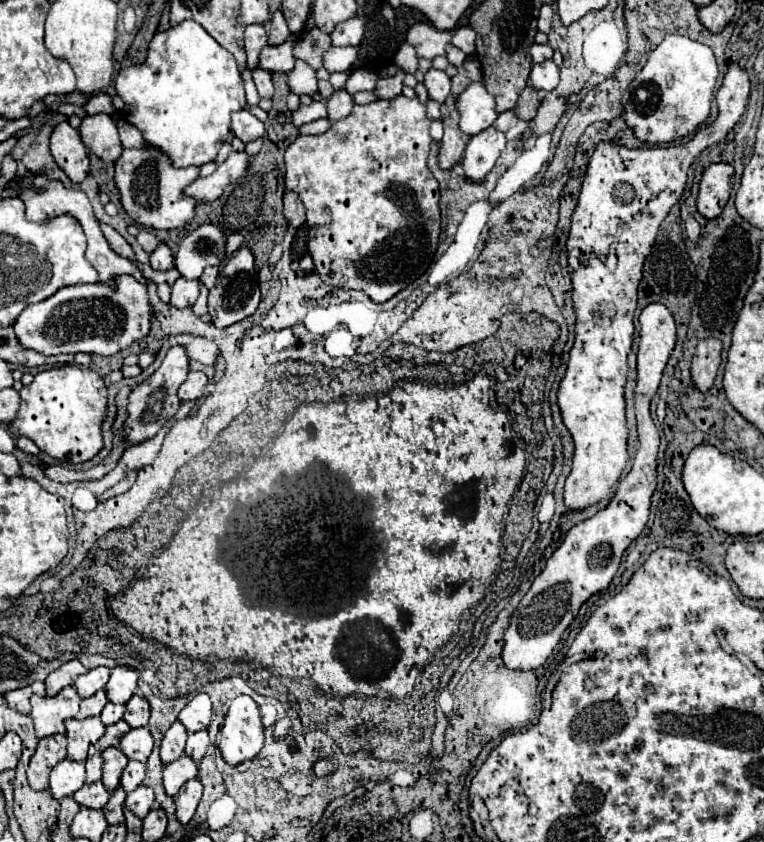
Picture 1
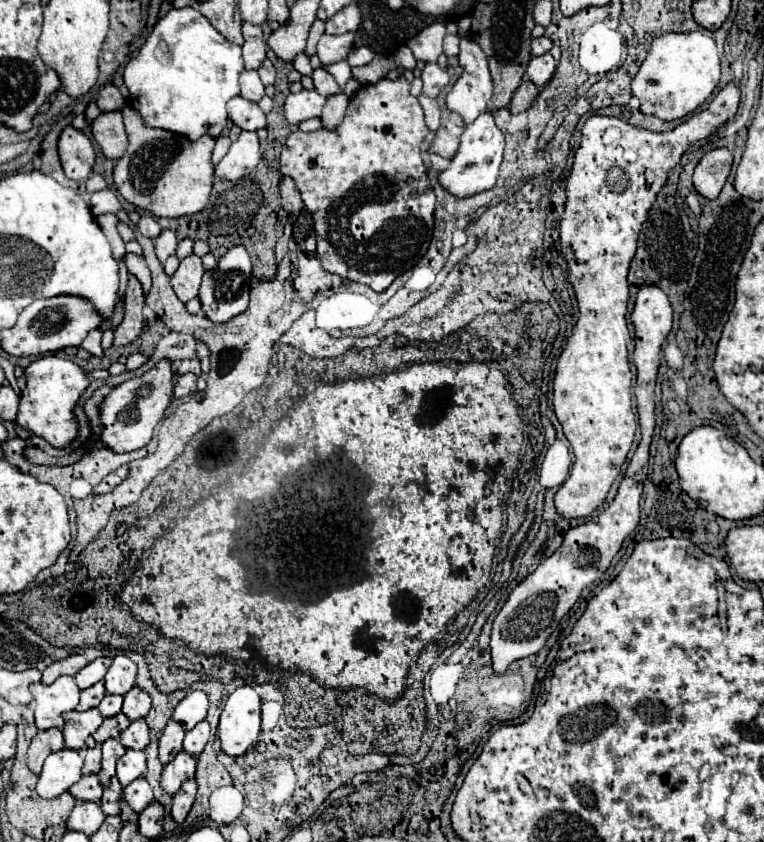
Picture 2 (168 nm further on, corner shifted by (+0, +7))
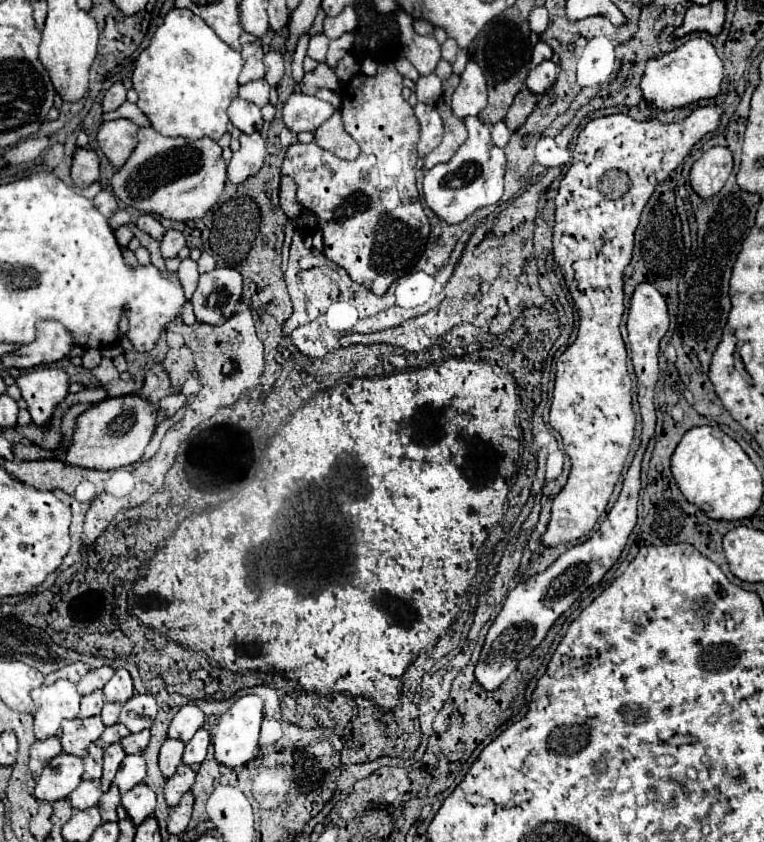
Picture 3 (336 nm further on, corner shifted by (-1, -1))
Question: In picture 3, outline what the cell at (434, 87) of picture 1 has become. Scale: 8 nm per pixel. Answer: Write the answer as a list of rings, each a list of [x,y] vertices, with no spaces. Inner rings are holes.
[[[435,73],[419,77],[419,81],[415,83],[415,95],[421,103],[435,105],[441,97],[441,79]]]

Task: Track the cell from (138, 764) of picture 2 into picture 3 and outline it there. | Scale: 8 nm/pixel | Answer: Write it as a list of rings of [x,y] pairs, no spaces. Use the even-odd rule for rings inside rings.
[[[127,755],[115,775],[115,785],[121,793],[127,793],[131,787],[145,779],[145,759],[141,755]]]

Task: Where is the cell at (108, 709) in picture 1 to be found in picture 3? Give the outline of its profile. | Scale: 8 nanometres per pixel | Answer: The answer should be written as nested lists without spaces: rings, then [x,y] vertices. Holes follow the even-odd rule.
[[[105,703],[101,717],[105,725],[115,725],[119,721],[119,713],[121,713],[121,703]]]

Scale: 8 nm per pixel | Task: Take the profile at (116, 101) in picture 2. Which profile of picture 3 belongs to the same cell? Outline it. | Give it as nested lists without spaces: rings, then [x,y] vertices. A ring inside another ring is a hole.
[[[121,81],[113,83],[103,97],[103,111],[115,111],[117,107],[121,107],[125,103],[125,99],[127,99],[125,85]]]

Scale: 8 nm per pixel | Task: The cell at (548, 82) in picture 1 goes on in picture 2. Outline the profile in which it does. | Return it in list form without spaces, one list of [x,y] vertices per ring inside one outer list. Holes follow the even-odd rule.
[[[546,53],[546,55],[540,55],[540,57],[532,57],[526,73],[528,73],[528,77],[534,85],[544,87],[552,79],[554,71],[556,71],[556,61],[550,53]]]

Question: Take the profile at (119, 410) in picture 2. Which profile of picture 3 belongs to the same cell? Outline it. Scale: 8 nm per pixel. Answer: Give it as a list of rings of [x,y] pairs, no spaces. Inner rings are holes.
[[[131,395],[105,399],[89,407],[75,421],[73,441],[63,459],[65,467],[111,471],[117,467],[137,463],[155,431],[155,417],[157,417],[157,411],[151,407],[151,403]]]

